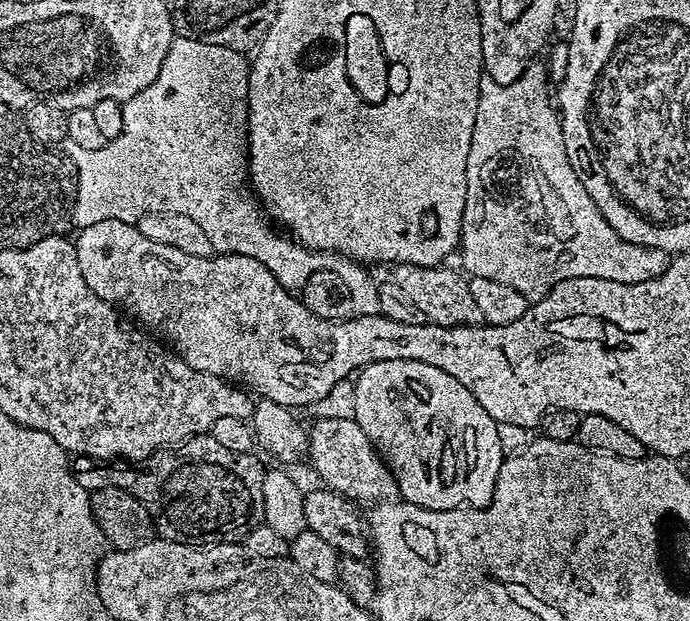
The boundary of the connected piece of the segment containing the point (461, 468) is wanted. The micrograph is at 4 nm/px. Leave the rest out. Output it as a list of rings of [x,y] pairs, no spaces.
[[[391,360],[359,369],[354,383],[354,418],[392,471],[397,493],[407,503],[426,510],[454,510],[481,509],[491,502],[498,470],[506,459],[498,444],[497,422],[478,406],[478,398],[458,378],[450,378],[446,370],[426,362]]]

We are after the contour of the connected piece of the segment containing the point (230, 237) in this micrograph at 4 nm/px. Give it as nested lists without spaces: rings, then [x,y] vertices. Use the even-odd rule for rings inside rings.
[[[173,39],[170,50],[166,50],[166,58],[162,62],[162,68],[158,70],[158,76],[154,78],[154,82],[150,82],[150,86],[146,86],[146,90],[134,94],[134,98],[123,101],[122,134],[118,134],[118,138],[107,141],[104,147],[98,150],[82,150],[82,146],[65,143],[66,156],[74,159],[80,169],[80,203],[78,203],[79,208],[76,208],[76,215],[72,220],[73,225],[77,229],[82,229],[86,226],[94,226],[94,222],[106,222],[106,218],[114,218],[115,220],[131,224],[144,216],[162,212],[173,212],[174,214],[182,214],[186,218],[190,218],[191,221],[198,225],[199,229],[202,230],[202,234],[206,234],[206,238],[210,240],[213,253],[223,254],[229,252],[230,254],[245,256],[246,258],[254,258],[254,262],[262,262],[262,266],[266,266],[266,270],[270,270],[270,274],[274,274],[274,278],[278,278],[278,282],[283,288],[289,290],[303,288],[306,282],[310,282],[310,278],[314,274],[318,274],[318,270],[330,270],[330,274],[338,274],[338,278],[342,278],[344,284],[355,286],[360,280],[360,271],[362,271],[361,265],[357,261],[349,260],[347,256],[341,256],[338,252],[322,252],[315,248],[306,248],[303,244],[296,243],[295,240],[285,235],[283,231],[273,227],[266,219],[265,213],[258,207],[258,201],[248,183],[249,67],[249,57],[243,52],[235,52],[226,46],[210,46],[206,42],[198,42],[197,40]]]

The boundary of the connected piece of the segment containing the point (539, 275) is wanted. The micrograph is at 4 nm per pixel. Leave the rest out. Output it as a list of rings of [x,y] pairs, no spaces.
[[[533,62],[514,82],[499,84],[493,80],[484,78],[480,82],[480,97],[478,98],[478,110],[474,118],[474,130],[470,138],[470,154],[466,158],[466,200],[462,210],[460,226],[460,246],[458,257],[464,263],[463,271],[469,277],[490,278],[493,282],[502,282],[502,286],[514,286],[518,294],[522,294],[529,302],[535,302],[543,298],[558,282],[566,278],[606,278],[610,282],[622,282],[633,284],[634,282],[646,282],[658,278],[658,274],[666,271],[670,266],[672,256],[666,250],[654,250],[646,246],[638,246],[634,242],[626,242],[602,218],[602,210],[594,206],[594,198],[586,194],[582,182],[578,182],[578,174],[574,174],[574,166],[566,158],[566,142],[562,138],[562,126],[557,109],[554,107],[554,96],[548,93],[550,77],[548,69],[543,63]]]

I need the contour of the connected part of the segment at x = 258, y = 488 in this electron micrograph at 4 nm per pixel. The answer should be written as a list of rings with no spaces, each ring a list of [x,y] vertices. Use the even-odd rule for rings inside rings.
[[[210,434],[203,436],[190,436],[186,440],[181,440],[179,444],[171,448],[161,448],[155,452],[153,456],[147,456],[145,460],[135,462],[105,462],[102,460],[94,460],[91,456],[72,456],[70,460],[72,470],[72,480],[78,482],[78,486],[82,486],[88,493],[100,491],[106,487],[120,487],[124,491],[128,491],[138,502],[146,508],[149,518],[152,520],[152,527],[155,535],[162,540],[169,540],[175,544],[189,544],[195,548],[203,548],[210,544],[235,544],[243,541],[244,535],[250,529],[257,528],[264,519],[264,507],[262,506],[262,482],[266,471],[265,465],[260,465],[260,460],[256,454],[252,452],[235,452],[234,450],[225,450],[219,442],[214,442],[214,438]]]

